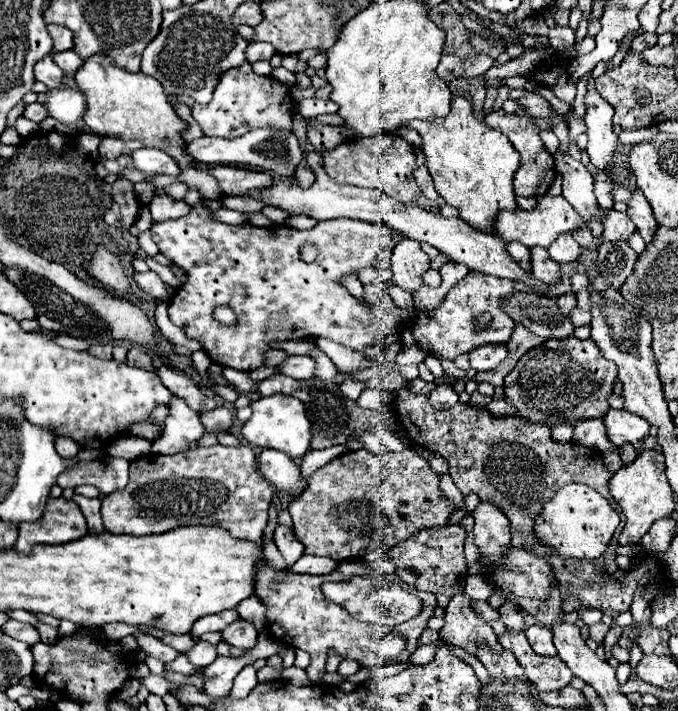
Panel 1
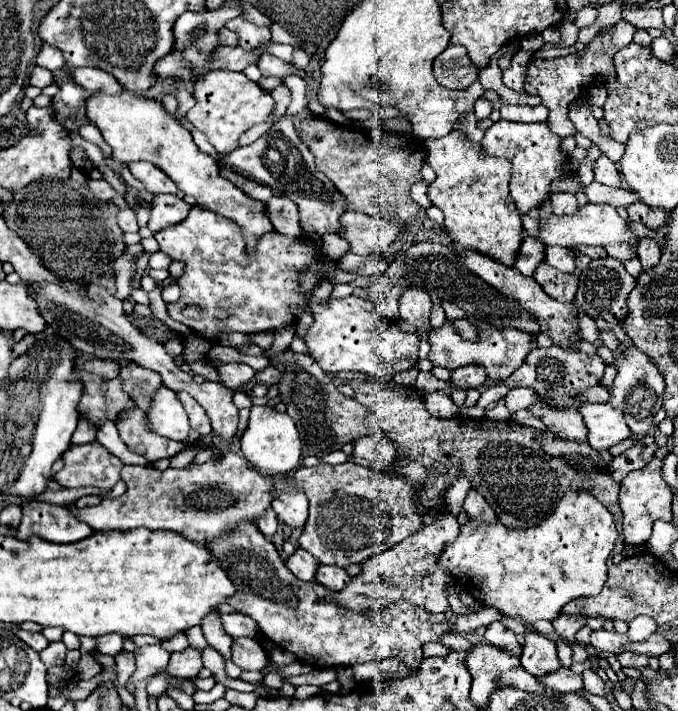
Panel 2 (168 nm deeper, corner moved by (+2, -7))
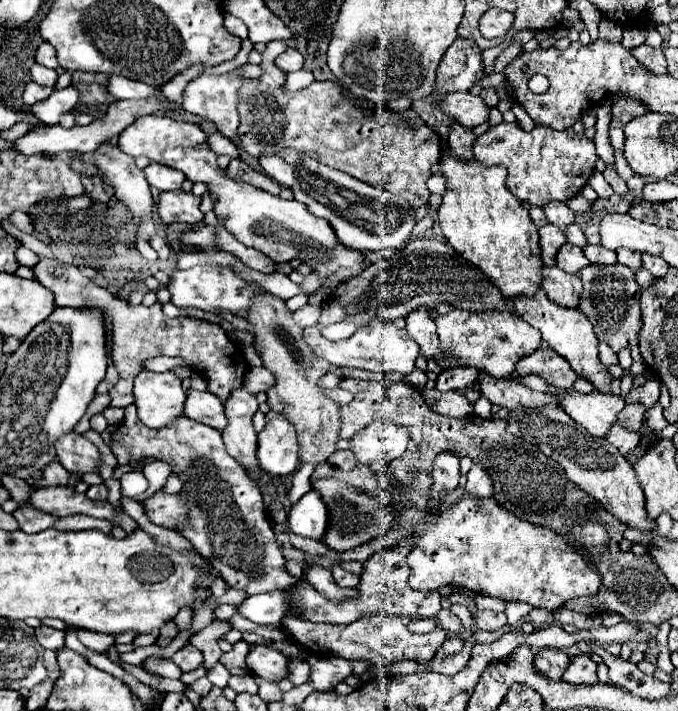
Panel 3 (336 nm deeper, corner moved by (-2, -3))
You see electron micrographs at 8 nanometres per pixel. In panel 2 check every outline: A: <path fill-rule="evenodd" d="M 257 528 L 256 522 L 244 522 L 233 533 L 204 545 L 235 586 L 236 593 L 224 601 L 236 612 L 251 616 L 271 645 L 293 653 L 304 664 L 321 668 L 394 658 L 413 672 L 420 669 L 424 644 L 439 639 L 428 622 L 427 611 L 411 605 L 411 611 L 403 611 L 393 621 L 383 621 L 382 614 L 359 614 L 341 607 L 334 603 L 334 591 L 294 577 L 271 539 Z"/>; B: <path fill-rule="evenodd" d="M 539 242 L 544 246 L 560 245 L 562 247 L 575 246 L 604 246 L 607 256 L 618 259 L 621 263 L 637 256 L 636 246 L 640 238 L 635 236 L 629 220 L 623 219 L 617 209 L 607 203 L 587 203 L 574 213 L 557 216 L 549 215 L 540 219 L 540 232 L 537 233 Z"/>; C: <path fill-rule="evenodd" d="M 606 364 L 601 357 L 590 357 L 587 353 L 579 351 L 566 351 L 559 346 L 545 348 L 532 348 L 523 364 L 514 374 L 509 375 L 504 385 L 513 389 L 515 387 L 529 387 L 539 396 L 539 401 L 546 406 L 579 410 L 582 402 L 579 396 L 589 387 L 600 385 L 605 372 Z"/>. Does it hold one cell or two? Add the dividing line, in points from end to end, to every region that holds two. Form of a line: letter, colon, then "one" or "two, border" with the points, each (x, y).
A: one
B: two, border (636, 245), (631, 242), (616, 241), (604, 246)
C: one

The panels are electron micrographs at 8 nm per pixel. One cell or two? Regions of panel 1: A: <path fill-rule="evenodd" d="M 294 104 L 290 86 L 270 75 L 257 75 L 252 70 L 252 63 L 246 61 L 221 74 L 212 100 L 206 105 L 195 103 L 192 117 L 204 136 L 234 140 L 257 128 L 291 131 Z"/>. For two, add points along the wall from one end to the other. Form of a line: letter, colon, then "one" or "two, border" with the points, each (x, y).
A: one

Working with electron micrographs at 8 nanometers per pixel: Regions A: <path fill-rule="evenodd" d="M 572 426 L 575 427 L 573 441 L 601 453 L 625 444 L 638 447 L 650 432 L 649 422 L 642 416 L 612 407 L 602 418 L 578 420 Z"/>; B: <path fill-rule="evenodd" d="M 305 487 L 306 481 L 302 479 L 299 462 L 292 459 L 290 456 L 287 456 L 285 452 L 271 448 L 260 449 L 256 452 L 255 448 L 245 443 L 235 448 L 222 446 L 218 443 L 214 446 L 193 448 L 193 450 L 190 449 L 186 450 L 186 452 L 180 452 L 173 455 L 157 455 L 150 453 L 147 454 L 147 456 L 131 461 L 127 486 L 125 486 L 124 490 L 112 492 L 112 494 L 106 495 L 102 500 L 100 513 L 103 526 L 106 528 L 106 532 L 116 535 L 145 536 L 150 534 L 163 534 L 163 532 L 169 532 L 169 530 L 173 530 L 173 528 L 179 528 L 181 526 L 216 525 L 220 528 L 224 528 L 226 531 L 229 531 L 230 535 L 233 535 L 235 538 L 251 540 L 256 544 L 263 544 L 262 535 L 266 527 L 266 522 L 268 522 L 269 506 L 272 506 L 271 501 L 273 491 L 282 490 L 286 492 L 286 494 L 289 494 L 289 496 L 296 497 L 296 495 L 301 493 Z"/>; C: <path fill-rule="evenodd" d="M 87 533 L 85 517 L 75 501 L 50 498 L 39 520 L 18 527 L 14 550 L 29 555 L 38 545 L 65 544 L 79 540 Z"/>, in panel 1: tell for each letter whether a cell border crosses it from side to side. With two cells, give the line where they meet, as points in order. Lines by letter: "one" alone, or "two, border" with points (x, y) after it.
A: two, border (602, 418), (605, 434), (614, 446)
B: two, border (257, 452), (255, 457), (257, 469), (273, 490)
C: one

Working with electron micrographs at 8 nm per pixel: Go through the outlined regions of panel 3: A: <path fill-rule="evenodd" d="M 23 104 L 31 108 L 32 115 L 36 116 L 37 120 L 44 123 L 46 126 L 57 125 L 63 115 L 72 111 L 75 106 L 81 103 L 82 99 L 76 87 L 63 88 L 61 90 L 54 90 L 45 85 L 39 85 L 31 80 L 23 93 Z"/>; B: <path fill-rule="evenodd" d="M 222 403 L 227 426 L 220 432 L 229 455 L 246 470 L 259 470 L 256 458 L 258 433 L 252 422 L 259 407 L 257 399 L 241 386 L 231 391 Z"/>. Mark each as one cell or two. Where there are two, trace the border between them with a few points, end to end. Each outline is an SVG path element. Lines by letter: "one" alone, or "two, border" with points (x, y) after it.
A: two, border (54, 90), (44, 99), (38, 100), (29, 106)
B: one

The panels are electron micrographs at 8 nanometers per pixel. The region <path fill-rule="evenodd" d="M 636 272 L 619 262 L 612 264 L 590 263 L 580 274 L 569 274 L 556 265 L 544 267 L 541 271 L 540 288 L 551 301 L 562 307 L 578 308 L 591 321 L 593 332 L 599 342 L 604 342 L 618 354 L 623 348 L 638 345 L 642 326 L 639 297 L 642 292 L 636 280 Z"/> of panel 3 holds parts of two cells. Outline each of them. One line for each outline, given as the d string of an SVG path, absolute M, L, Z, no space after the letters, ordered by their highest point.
M619 262L612 264L590 263L580 271L582 293L578 309L591 321L593 332L599 342L604 342L618 354L623 348L638 345L638 335L642 326L639 297L642 292L636 280L636 272Z
M556 265L544 267L541 271L540 288L547 293L551 301L562 307L578 308L582 293L580 274L569 274Z

